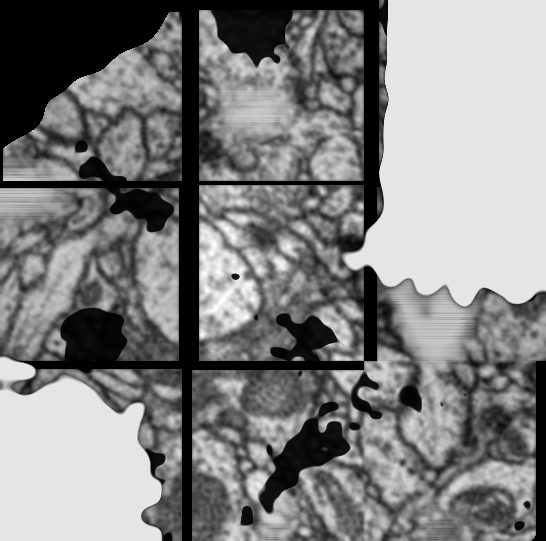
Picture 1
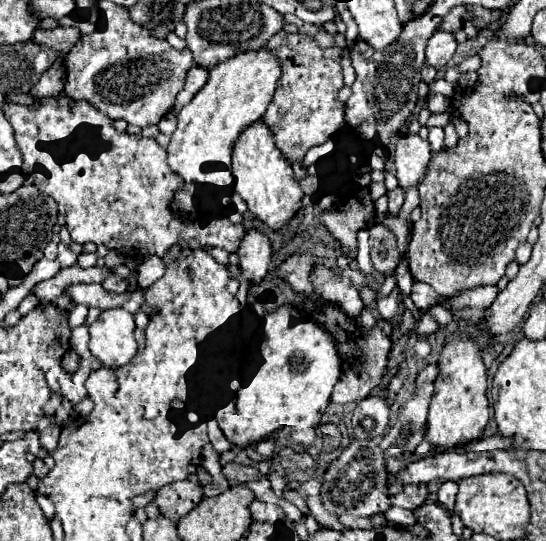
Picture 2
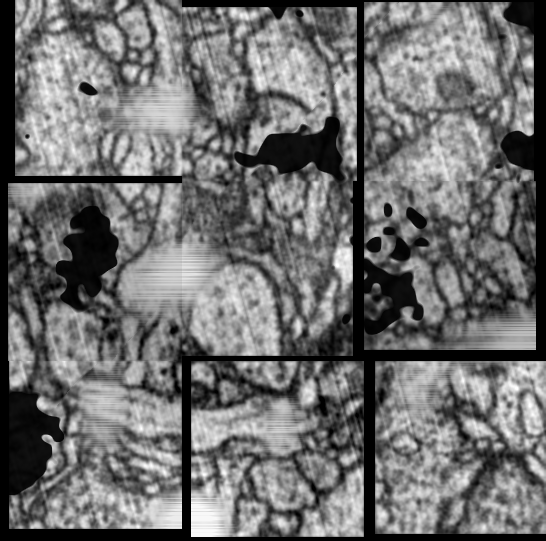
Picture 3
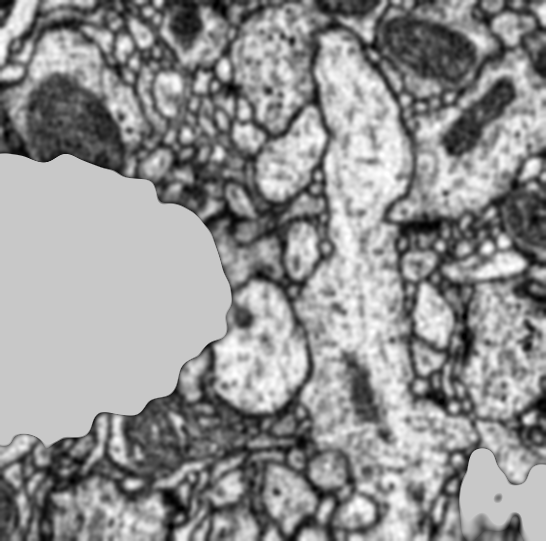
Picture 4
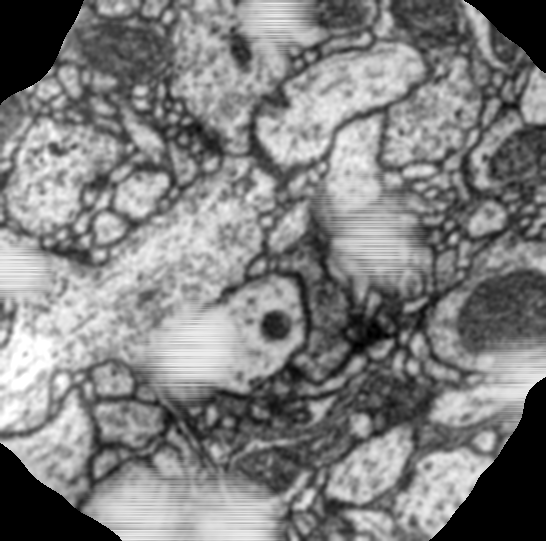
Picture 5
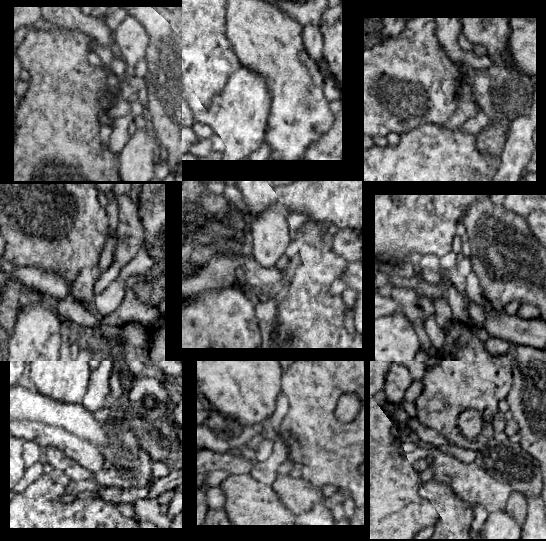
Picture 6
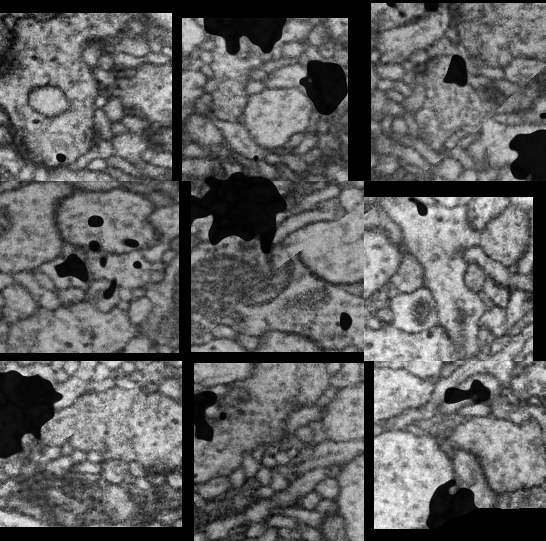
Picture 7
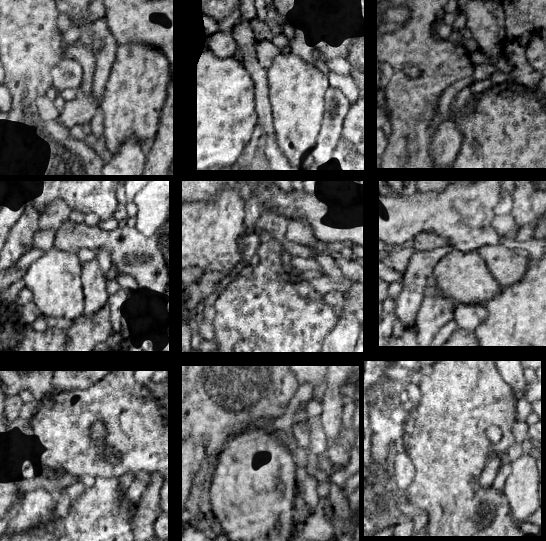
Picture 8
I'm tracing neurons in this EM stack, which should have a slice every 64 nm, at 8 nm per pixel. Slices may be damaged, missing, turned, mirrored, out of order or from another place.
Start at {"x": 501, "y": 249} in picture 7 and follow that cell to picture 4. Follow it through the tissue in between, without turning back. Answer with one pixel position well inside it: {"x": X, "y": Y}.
{"x": 291, "y": 502}

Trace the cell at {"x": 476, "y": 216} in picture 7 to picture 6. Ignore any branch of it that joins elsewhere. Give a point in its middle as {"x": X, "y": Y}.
{"x": 298, "y": 495}

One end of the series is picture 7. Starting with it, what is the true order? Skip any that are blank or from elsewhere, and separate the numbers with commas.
7, 8, 3, 1, 6, 2, 5, 4

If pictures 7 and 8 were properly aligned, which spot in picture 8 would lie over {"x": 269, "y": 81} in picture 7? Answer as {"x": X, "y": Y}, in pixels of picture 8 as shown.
{"x": 92, "y": 279}

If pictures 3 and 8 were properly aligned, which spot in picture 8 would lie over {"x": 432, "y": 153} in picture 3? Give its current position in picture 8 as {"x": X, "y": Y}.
{"x": 84, "y": 518}

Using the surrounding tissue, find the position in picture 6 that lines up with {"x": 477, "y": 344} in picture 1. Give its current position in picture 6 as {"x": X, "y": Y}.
{"x": 330, "y": 68}

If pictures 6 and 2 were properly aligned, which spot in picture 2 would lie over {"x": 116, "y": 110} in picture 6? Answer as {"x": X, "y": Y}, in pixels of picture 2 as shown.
{"x": 442, "y": 121}

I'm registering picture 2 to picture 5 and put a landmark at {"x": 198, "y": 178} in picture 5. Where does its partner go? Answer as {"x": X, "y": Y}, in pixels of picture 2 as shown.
{"x": 150, "y": 291}

